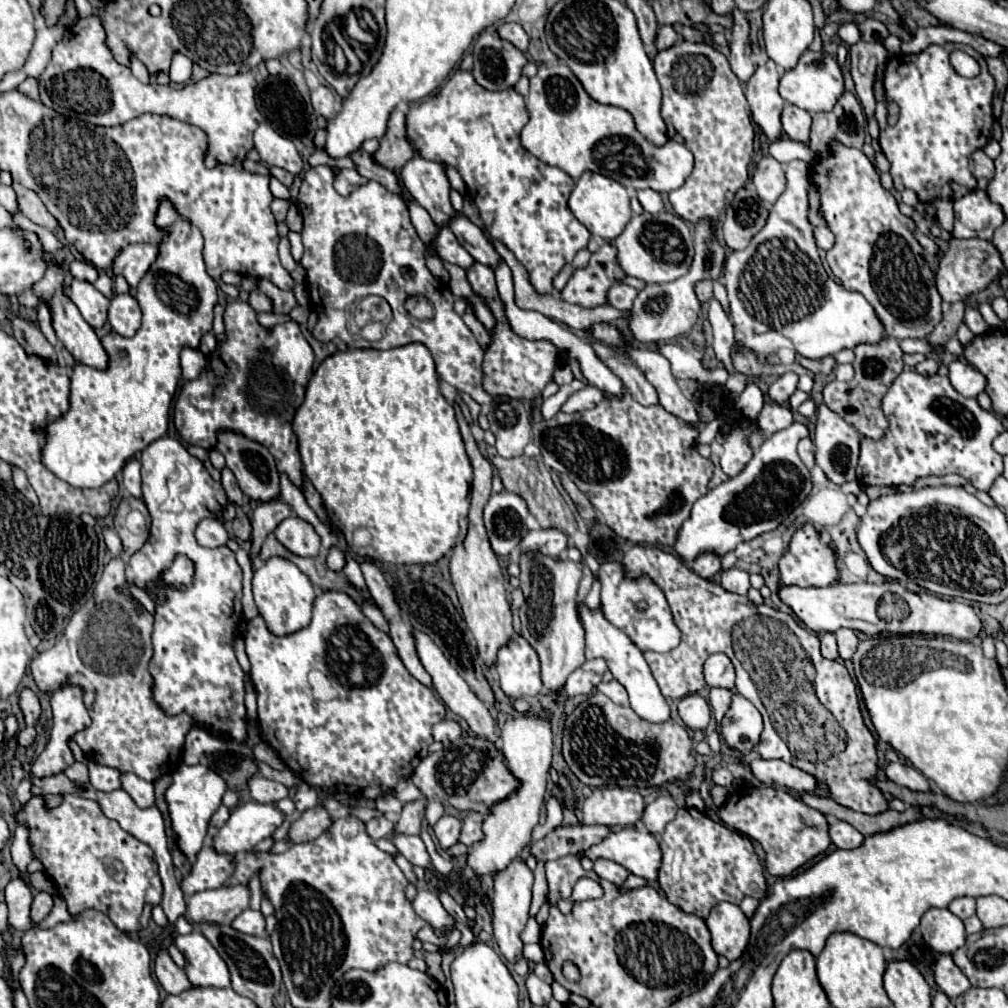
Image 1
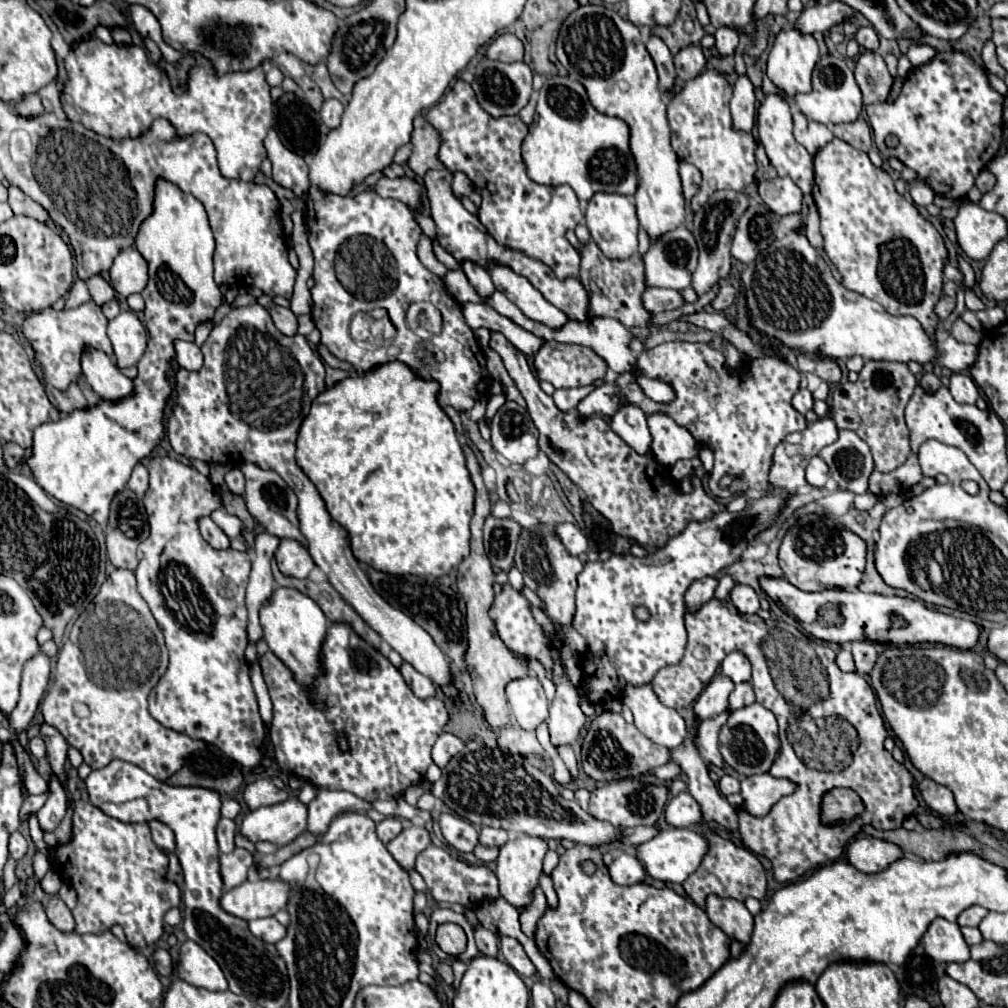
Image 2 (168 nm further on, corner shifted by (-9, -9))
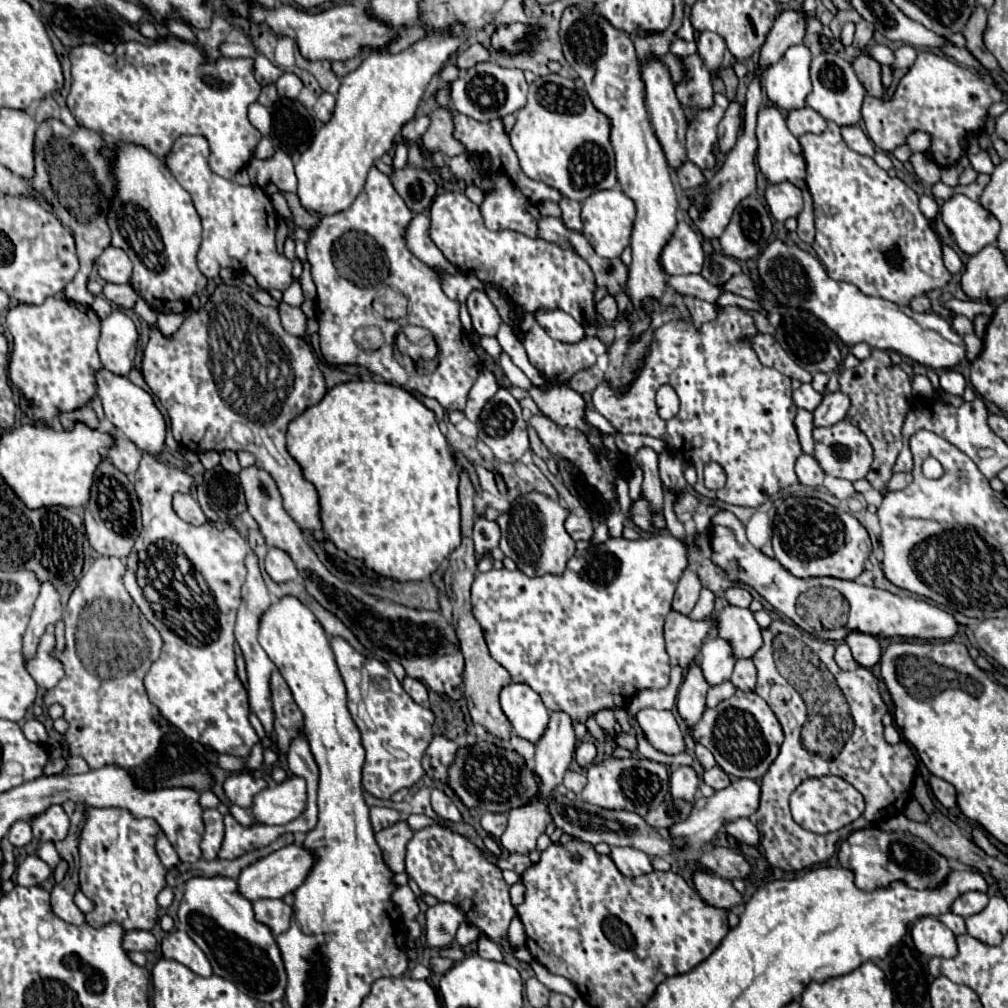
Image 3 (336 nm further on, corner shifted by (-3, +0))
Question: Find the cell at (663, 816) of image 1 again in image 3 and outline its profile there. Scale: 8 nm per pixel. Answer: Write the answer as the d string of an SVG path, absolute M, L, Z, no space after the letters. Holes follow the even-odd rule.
M678 767L670 775L670 791L674 799L688 799L694 801L694 795L698 791L698 775L692 767Z

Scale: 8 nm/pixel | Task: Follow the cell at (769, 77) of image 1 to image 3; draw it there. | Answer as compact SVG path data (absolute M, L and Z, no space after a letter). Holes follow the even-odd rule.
M762 107L760 113L758 113L758 129L756 129L756 135L758 135L758 153L756 153L756 163L762 171L762 175L766 177L768 183L782 183L782 181L790 181L794 183L796 187L806 189L808 193L808 187L806 187L806 163L804 163L804 157L802 157L802 151L800 151L800 143L798 139L788 131L786 127L786 121L784 117L780 115L780 111L776 107Z

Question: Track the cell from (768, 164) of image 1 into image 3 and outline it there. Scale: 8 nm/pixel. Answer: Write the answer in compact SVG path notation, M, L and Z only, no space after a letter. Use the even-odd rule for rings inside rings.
M792 183L768 185L766 201L770 205L772 215L778 221L786 221L788 217L798 217L802 211L802 191Z

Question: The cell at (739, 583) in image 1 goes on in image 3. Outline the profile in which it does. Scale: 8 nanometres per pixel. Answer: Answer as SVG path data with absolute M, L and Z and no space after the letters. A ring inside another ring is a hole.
M734 585L734 587L730 587L730 589L726 591L726 599L728 599L728 603L734 605L734 607L748 607L750 601L752 601L752 595L750 595L744 587Z

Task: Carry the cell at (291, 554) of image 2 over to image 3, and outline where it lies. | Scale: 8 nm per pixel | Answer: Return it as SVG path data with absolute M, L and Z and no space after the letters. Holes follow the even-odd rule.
M270 549L264 561L264 569L274 583L286 583L298 579L296 565L292 563L292 559L288 559L288 555L284 555L284 551Z

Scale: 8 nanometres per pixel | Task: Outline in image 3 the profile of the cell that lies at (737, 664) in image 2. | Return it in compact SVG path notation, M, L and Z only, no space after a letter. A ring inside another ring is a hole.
M726 605L718 615L718 633L732 643L732 651L738 659L754 657L764 643L762 629L756 623L752 611L732 605Z

